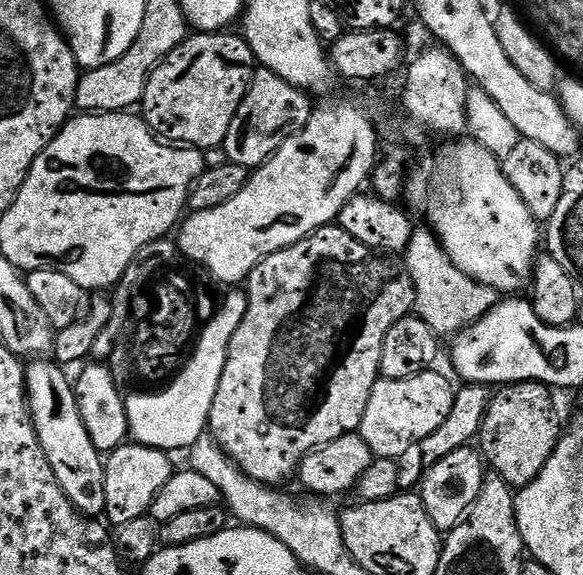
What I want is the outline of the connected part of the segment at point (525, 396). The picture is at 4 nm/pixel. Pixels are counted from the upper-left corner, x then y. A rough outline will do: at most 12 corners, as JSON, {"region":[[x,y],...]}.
{"region":[[547,385],[490,397],[480,451],[515,490],[564,435]]}

